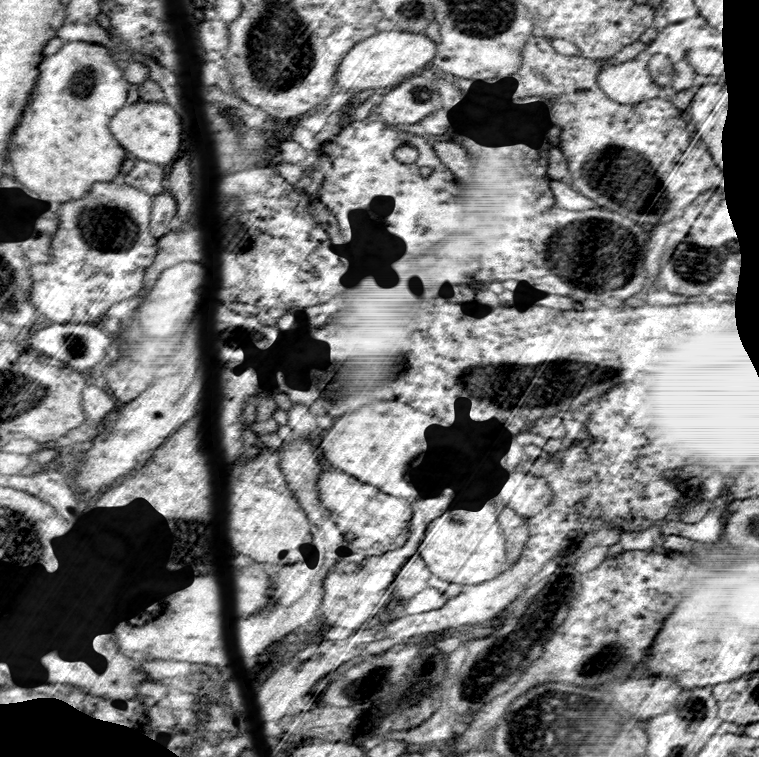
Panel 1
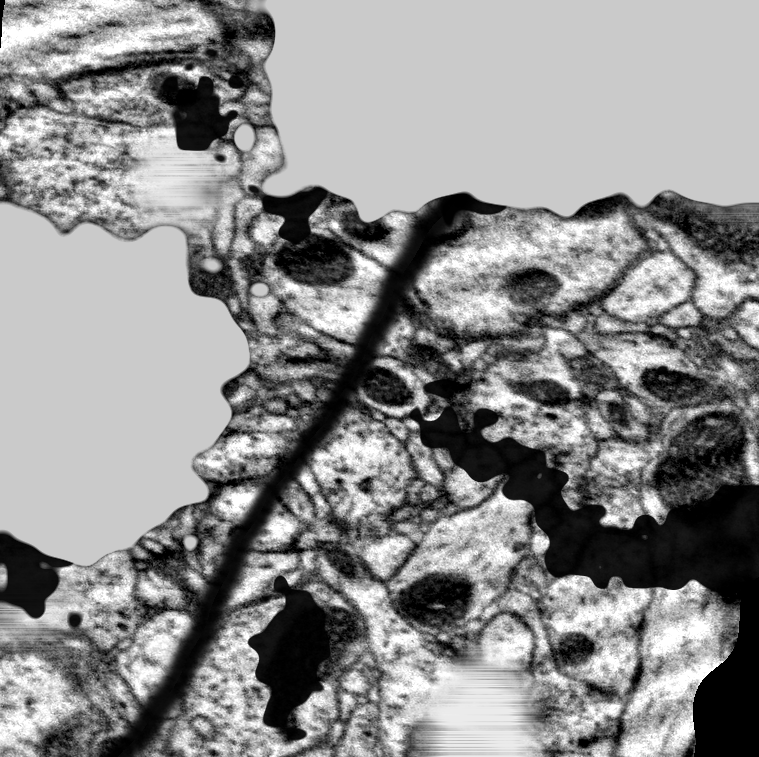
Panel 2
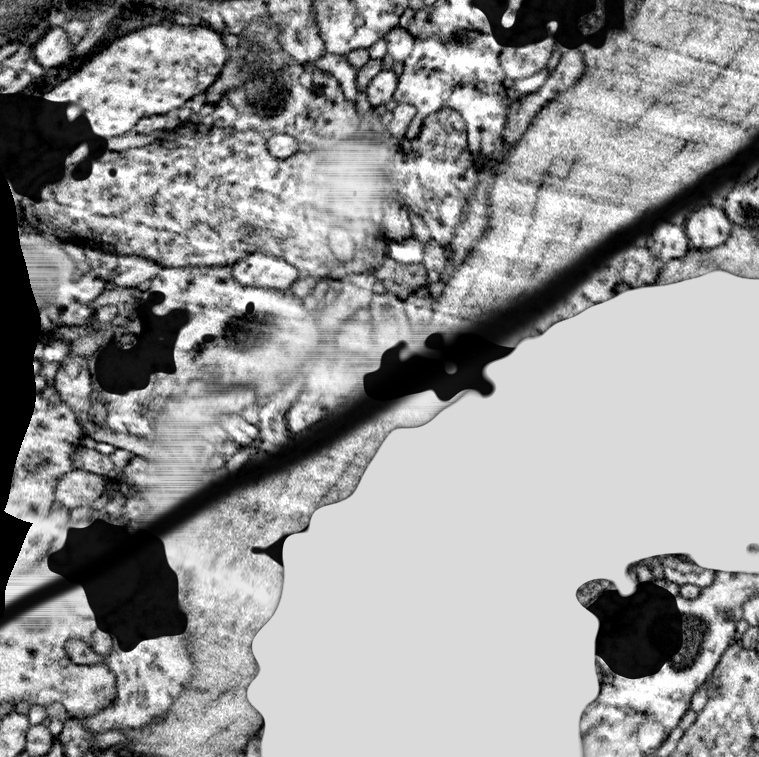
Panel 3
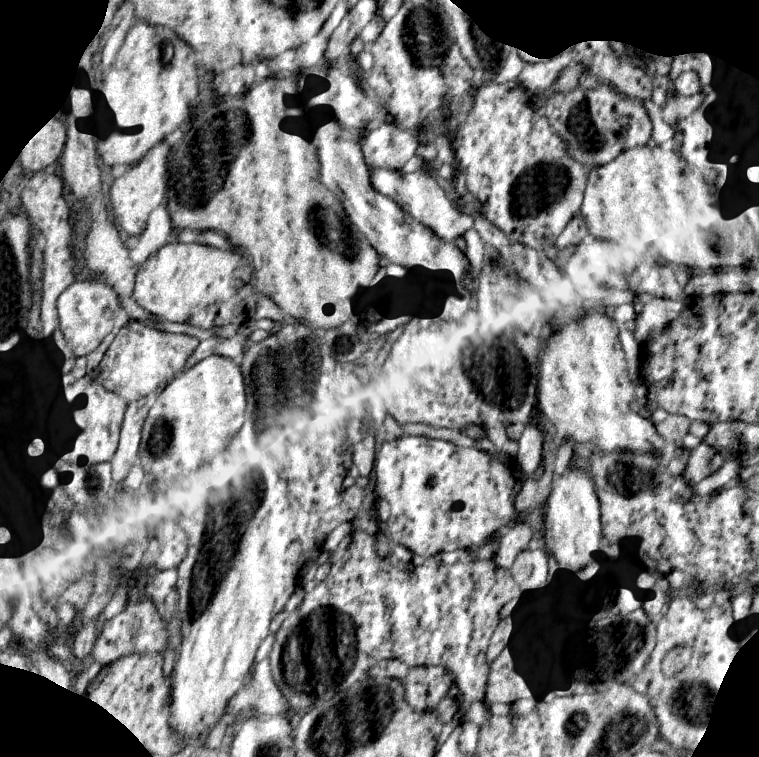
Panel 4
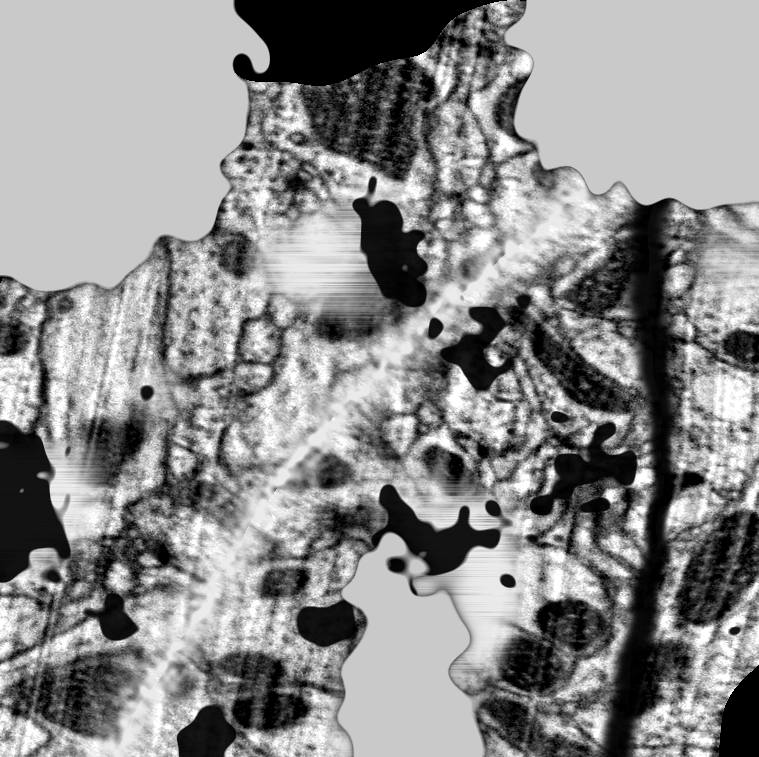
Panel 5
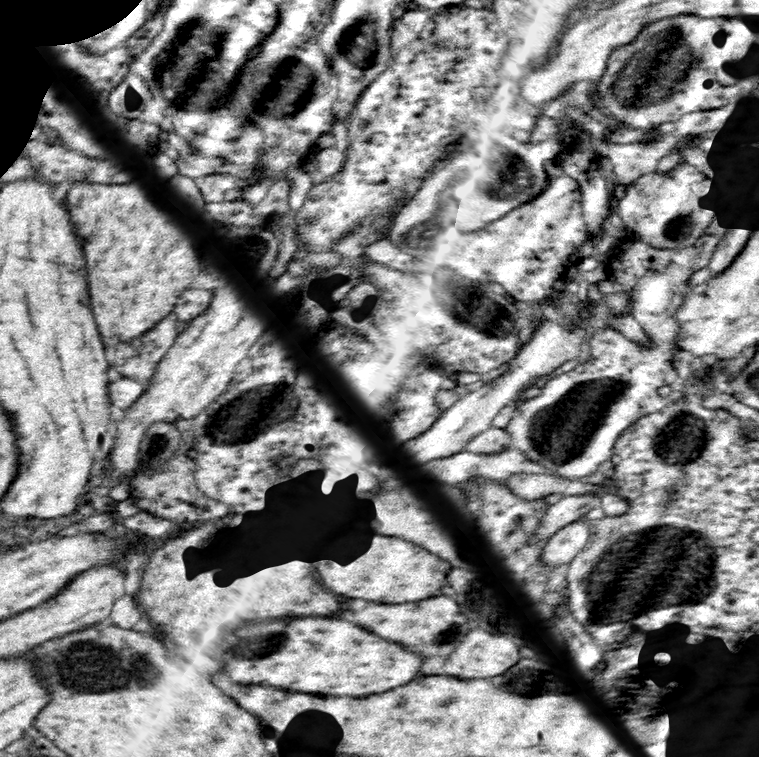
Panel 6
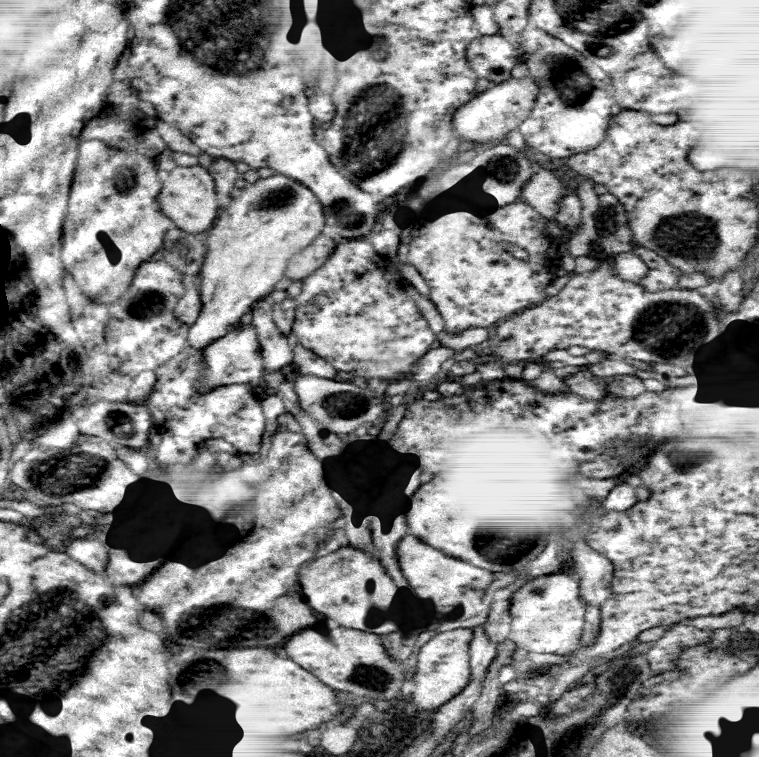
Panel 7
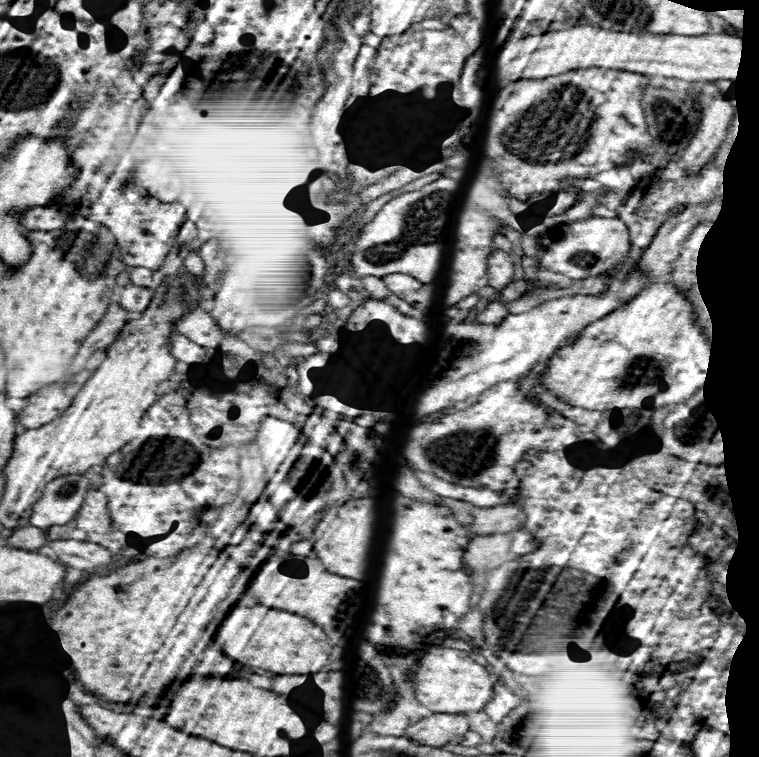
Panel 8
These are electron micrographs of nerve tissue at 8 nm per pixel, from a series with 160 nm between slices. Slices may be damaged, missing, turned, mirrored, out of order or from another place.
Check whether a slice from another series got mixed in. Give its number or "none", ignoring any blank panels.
3

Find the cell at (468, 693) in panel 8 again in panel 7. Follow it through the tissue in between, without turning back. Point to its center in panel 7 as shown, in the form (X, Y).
(548, 614)

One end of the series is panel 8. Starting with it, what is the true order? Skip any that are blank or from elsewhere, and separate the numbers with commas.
8, 6, 5, 2, 7, 1, 4

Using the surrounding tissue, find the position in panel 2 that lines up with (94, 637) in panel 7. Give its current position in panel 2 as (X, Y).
(701, 226)

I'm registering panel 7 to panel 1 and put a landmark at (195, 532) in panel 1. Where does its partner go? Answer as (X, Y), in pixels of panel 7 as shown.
(228, 606)

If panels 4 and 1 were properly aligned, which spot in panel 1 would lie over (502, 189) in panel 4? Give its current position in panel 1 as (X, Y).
(113, 256)

